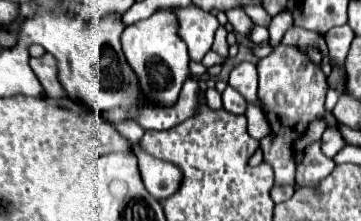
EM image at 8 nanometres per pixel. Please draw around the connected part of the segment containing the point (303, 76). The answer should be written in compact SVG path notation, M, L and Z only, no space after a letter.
M278 44L270 56L258 62L258 100L270 124L270 134L260 140L260 148L264 150L264 162L274 170L276 186L294 184L294 142L306 134L308 126L318 118L324 118L328 126L336 124L334 116L324 108L326 86L326 76L320 66L312 64L294 46Z

